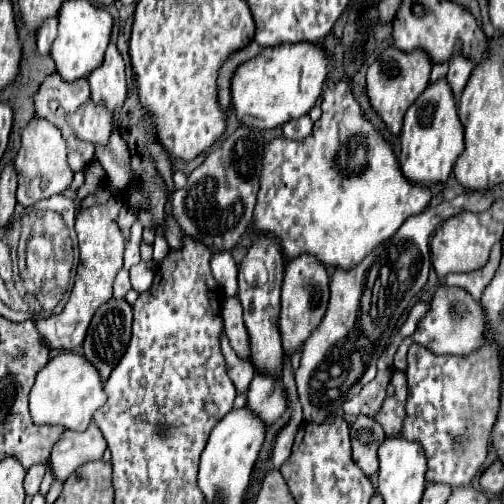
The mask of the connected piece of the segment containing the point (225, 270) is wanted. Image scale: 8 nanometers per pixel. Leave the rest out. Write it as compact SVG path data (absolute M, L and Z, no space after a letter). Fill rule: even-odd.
M217 252L211 260L213 278L227 298L237 296L237 264L229 252Z

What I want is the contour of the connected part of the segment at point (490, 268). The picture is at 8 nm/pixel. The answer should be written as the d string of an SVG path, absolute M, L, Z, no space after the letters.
M497 242L493 246L493 250L491 250L489 262L483 268L479 268L475 272L469 272L469 274L449 274L447 280L445 280L445 284L463 288L471 296L483 296L483 290L489 286L489 280L493 278L495 270L499 268L499 262L501 262L501 244Z

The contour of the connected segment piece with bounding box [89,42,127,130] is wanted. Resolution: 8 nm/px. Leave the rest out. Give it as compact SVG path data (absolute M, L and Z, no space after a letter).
M111 42L105 54L103 64L89 76L91 100L95 104L103 104L111 114L113 130L119 130L119 122L115 116L115 108L119 108L127 98L127 78L125 78L125 62L119 56L117 46Z

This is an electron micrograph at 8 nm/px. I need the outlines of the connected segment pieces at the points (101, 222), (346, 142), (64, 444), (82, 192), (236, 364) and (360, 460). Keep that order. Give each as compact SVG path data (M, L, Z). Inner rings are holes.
M111 198L107 204L79 210L75 218L75 232L79 240L79 266L75 274L75 288L61 314L53 314L49 318L41 318L35 322L39 334L53 350L69 352L73 348L79 348L83 344L93 312L101 304L105 304L105 300L109 300L113 294L111 292L113 280L117 272L123 268L123 250L125 250L125 236L117 224L119 210L121 210L121 198Z
M333 78L327 82L321 110L323 116L315 122L307 140L295 142L281 136L267 144L261 190L255 206L255 230L275 234L287 260L297 258L299 254L311 254L323 264L353 268L377 244L389 240L409 216L421 214L431 202L431 190L401 176L401 166L397 164L391 144L373 128L369 120L365 120L347 82Z
M91 424L85 432L73 432L65 430L59 438L59 442L51 450L51 470L55 478L65 482L69 474L87 462L99 460L107 448L107 442L97 428L97 424Z
M93 160L93 164L85 168L85 184L79 188L77 198L79 198L79 200L83 200L87 194L91 194L95 188L99 188L99 186L101 186L101 182L103 182L103 170L101 170L99 162L97 162L97 160Z
M223 338L223 356L225 356L225 364L227 364L227 370L229 370L229 378L233 380L237 392L245 392L253 380L253 374L255 374L255 366L249 362L249 360L241 360L231 348L229 348L229 342L227 338Z
M359 416L351 426L351 450L355 464L365 472L365 476L375 476L377 466L377 448L385 440L385 432L381 424Z

